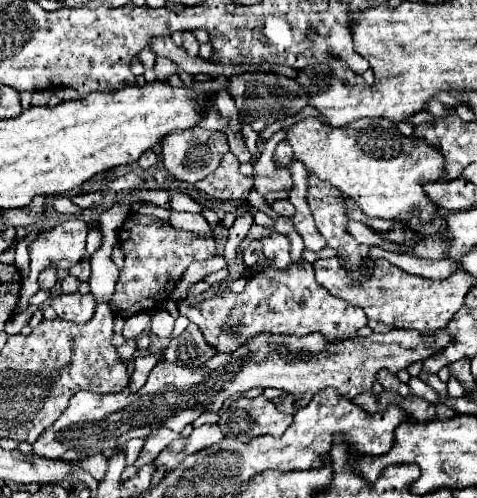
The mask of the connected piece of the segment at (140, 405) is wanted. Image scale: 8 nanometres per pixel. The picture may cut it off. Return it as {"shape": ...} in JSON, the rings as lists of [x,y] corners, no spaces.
{"shape":[[[391,330],[387,334],[371,334],[369,338],[357,336],[355,340],[327,342],[323,334],[297,336],[271,336],[259,334],[247,346],[237,348],[231,354],[215,354],[199,368],[185,368],[171,362],[159,362],[147,384],[131,394],[123,390],[119,394],[93,394],[77,392],[69,400],[69,408],[59,420],[49,426],[33,450],[41,458],[81,460],[83,456],[101,454],[115,446],[125,446],[131,438],[147,438],[157,428],[169,428],[181,432],[189,422],[195,422],[205,410],[219,412],[223,402],[231,396],[247,396],[257,388],[279,388],[291,394],[317,394],[325,388],[337,388],[339,394],[349,400],[357,394],[371,390],[377,372],[387,368],[397,374],[415,362],[425,362],[433,354],[441,352],[453,342],[447,330],[435,330],[435,334],[415,334],[415,330]]]}

